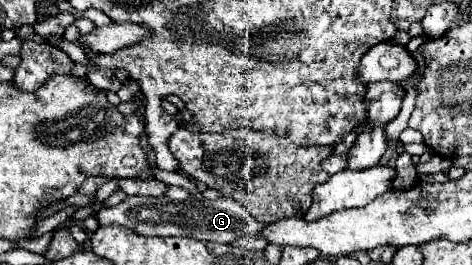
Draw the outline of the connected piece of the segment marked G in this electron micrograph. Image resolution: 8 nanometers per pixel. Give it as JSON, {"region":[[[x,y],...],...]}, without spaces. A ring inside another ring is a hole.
{"region":[[[131,196],[113,208],[99,210],[97,220],[103,226],[105,224],[127,226],[139,232],[141,236],[185,236],[219,244],[231,244],[233,240],[243,236],[257,236],[263,228],[267,228],[265,222],[255,220],[249,214],[249,210],[243,208],[239,202],[229,198],[207,200],[203,196],[193,196],[185,202],[173,202],[165,196]]]}

